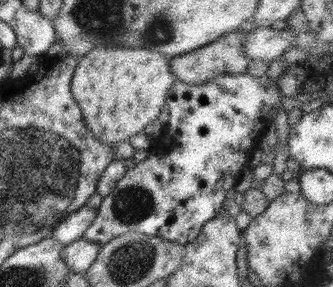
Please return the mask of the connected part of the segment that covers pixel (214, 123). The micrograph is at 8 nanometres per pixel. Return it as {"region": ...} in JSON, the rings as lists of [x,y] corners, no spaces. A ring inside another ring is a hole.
{"region":[[[250,73],[219,74],[206,84],[186,84],[176,80],[169,92],[166,106],[170,119],[164,124],[164,134],[170,138],[180,152],[166,154],[168,162],[154,162],[154,154],[149,154],[142,162],[128,169],[118,181],[115,190],[104,197],[96,210],[96,219],[84,233],[84,240],[100,246],[127,233],[138,232],[146,236],[160,237],[164,241],[186,245],[194,241],[201,229],[218,215],[226,197],[238,184],[238,179],[247,168],[251,154],[260,147],[259,142],[273,125],[278,112],[278,100],[282,99],[278,81],[268,81],[268,75],[254,77]]]}

